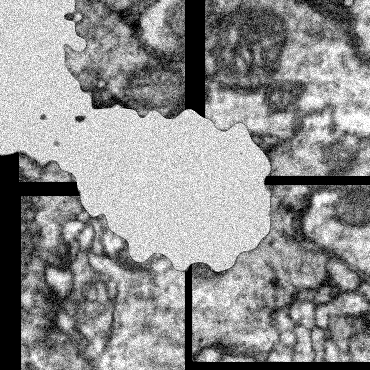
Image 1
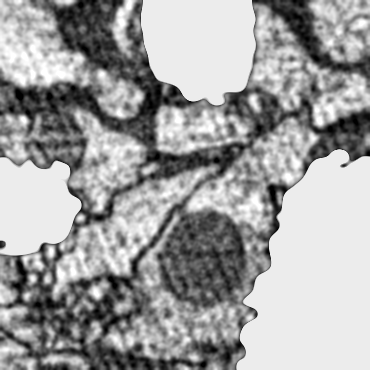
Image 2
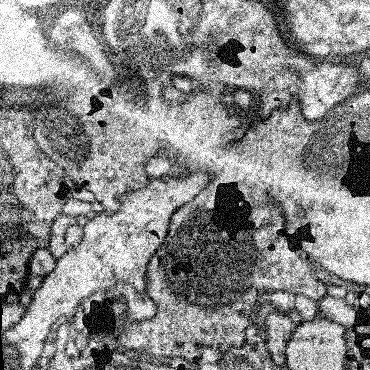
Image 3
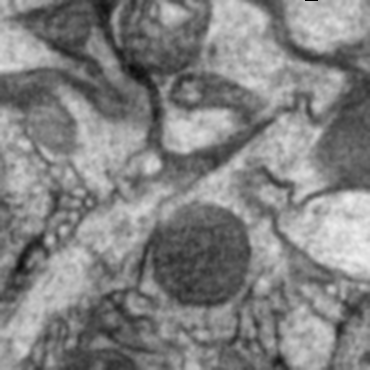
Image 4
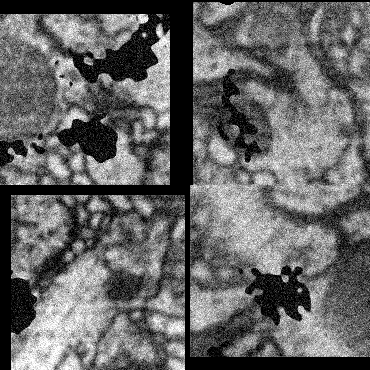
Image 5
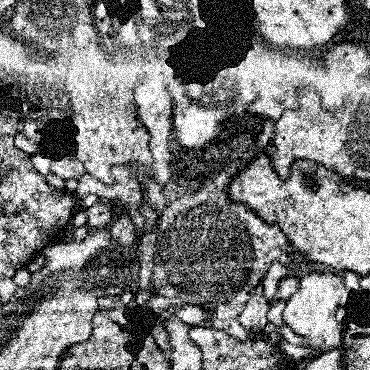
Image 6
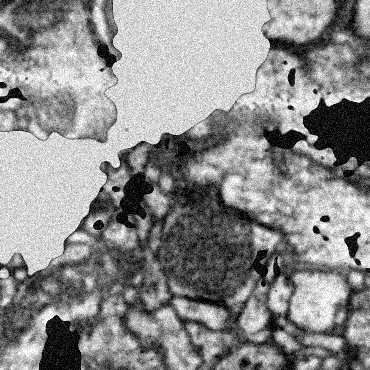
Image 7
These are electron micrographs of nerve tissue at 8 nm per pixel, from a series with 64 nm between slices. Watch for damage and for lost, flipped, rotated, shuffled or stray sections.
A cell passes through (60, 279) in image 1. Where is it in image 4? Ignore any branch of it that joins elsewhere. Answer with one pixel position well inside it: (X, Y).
(38, 253)

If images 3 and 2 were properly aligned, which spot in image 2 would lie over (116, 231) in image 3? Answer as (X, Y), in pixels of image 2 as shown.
(108, 228)

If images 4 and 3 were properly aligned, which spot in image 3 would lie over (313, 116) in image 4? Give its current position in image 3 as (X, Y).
(305, 113)

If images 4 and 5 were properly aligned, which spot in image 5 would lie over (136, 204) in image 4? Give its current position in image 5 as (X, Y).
(154, 222)

